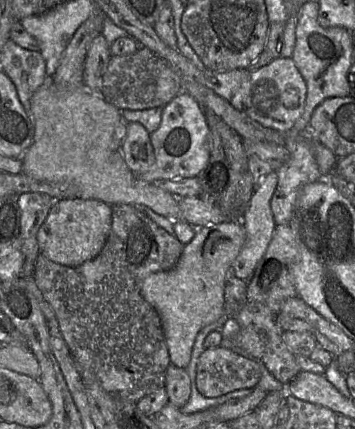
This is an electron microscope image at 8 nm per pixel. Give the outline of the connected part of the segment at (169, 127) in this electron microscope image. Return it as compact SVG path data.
M181 91L163 107L161 123L151 133L155 161L149 170L137 175L149 183L177 178L199 177L209 161L209 126L199 103L185 91Z

